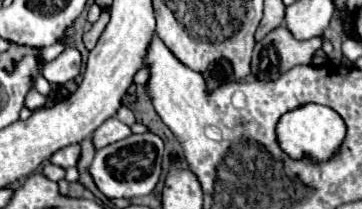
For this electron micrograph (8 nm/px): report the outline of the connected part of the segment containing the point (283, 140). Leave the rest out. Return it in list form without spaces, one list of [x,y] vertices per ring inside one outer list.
[[[306,103],[300,105],[288,113],[284,113],[276,123],[276,141],[280,149],[290,159],[312,159],[316,163],[330,161],[338,151],[346,137],[346,125],[344,119],[330,107],[318,105],[318,103]]]

